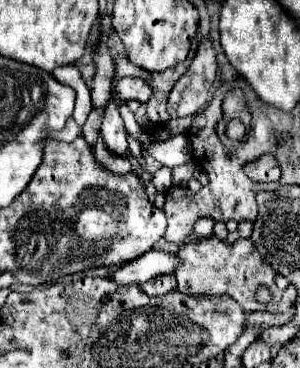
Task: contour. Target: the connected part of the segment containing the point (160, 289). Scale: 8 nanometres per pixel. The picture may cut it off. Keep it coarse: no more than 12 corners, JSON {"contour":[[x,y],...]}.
{"contour":[[155,278],[141,284],[149,296],[161,296],[175,288],[175,278]]}

